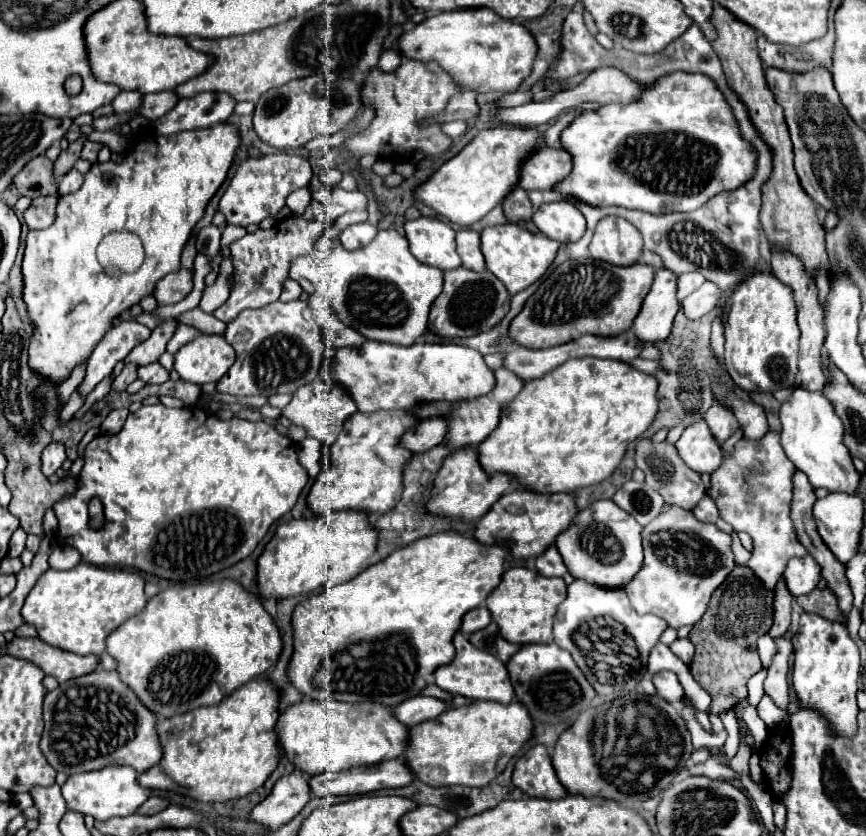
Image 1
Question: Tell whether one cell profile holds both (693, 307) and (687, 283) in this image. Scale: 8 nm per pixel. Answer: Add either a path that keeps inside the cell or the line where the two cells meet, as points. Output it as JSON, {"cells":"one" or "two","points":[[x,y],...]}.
{"cells":"two","points":[[680,301],[685,300],[686,296],[701,288],[702,284],[706,281]]}

